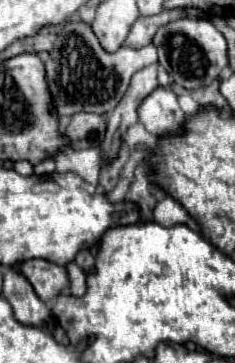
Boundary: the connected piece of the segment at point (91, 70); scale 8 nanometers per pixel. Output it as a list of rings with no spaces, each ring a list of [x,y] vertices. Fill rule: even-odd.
[[[67,22],[57,34],[55,46],[51,50],[51,60],[47,66],[47,82],[53,96],[53,106],[61,118],[73,116],[77,112],[95,112],[109,114],[123,94],[135,72],[157,62],[155,46],[129,48],[121,46],[115,54],[109,54],[101,48],[93,30],[85,22]]]

